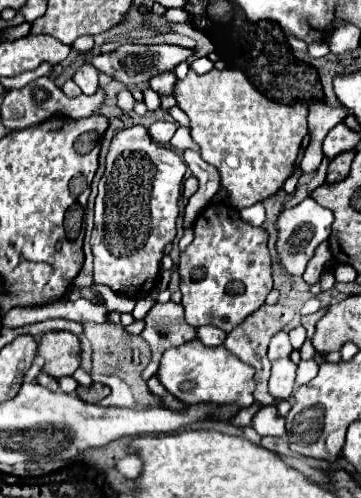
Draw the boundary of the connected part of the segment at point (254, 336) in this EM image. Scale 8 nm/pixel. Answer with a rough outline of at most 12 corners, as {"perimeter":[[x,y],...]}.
{"perimeter":[[283,304],[261,306],[235,326],[225,348],[255,368],[255,402],[267,390],[267,346],[293,318]]}

